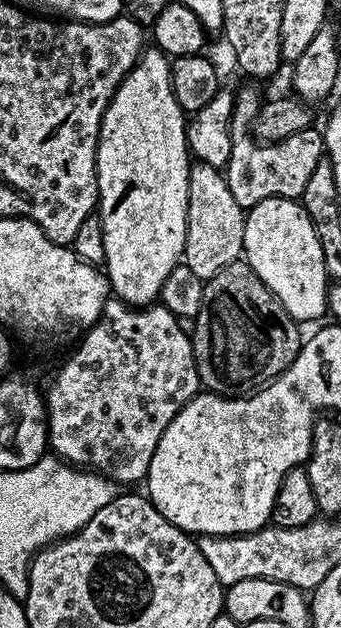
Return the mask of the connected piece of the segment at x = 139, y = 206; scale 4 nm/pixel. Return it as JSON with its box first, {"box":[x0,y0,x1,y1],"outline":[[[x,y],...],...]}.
{"box":[97,51,191,309],"outline":[[[142,51],[137,66],[127,73],[105,110],[101,135],[97,138],[97,194],[105,246],[103,271],[112,294],[134,309],[144,309],[160,296],[171,269],[182,262],[185,253],[191,152],[187,115],[175,101],[170,66],[170,56],[162,51]]]}

